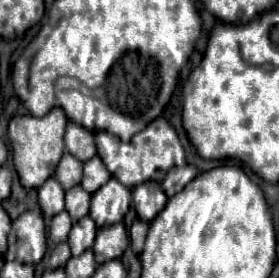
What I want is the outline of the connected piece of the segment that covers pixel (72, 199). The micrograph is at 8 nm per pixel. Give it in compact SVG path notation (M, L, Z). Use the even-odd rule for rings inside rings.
M74 186L66 190L66 212L72 216L72 220L80 220L88 214L90 208L90 194L84 192L82 186Z

